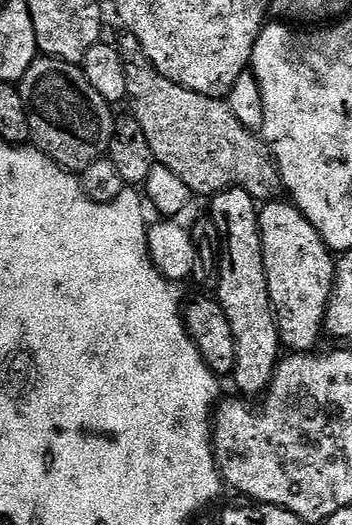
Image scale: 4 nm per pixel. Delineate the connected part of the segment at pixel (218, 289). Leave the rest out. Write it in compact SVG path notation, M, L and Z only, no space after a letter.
M231 187L225 191L211 196L212 210L210 216L214 225L218 227L221 238L219 258L219 279L214 290L215 298L220 300L222 309L226 313L226 321L230 321L230 330L234 333L234 349L236 350L236 364L230 376L231 382L236 382L236 387L241 396L263 396L267 391L270 381L276 372L276 366L282 358L282 344L280 330L276 324L276 315L272 311L270 293L266 285L266 265L262 257L262 237L260 236L260 213L257 200L253 199L246 189Z

